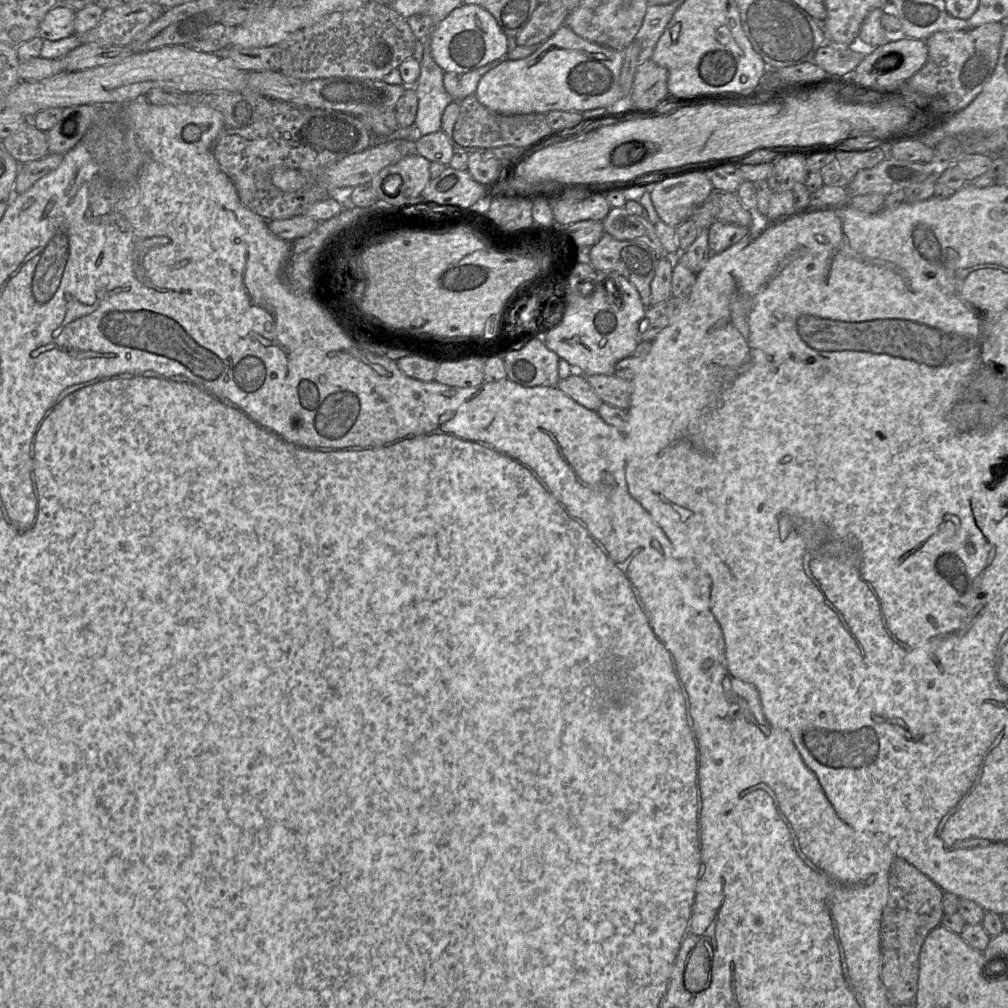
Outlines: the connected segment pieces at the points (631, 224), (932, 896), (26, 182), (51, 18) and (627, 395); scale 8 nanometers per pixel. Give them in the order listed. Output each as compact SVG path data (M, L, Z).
M612 207L602 223L604 232L617 240L641 240L658 258L671 256L662 246L654 225L647 218L635 215L624 207Z
M897 857L888 875L887 901L883 911L880 951L881 980L893 1006L913 1004L919 977L919 954L928 933L940 925L944 915L943 891L912 864Z
M48 154L41 159L21 164L14 183L14 194L19 195L29 190L38 180L57 169L63 158L62 154Z
M57 4L41 21L38 36L45 40L57 41L75 35L75 15L75 11Z
M595 374L585 376L603 403L628 410L632 394L632 382L615 375Z

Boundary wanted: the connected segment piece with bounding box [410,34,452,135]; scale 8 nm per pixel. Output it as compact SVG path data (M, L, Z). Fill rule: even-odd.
M431 35L425 36L422 58L419 62L420 75L413 87L418 97L418 109L414 121L421 135L441 130L444 109L452 96L443 85L444 71L433 60L430 48Z

